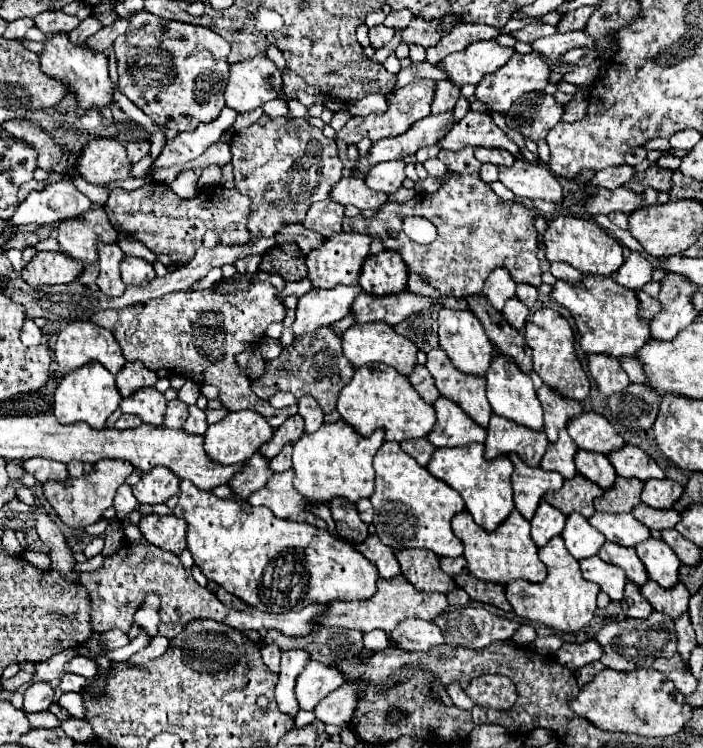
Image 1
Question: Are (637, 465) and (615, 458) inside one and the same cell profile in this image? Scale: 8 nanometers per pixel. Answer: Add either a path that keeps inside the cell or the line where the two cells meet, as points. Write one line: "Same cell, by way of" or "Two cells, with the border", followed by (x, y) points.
Same cell, by way of (628, 469)

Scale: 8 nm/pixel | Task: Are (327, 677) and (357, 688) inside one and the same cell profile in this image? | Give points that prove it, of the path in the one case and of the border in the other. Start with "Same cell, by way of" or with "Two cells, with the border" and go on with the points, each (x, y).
Two cells, with the border (314, 711), (315, 706), (318, 706), (320, 701), (323, 701), (332, 691), (344, 685), (345, 682), (348, 682)

